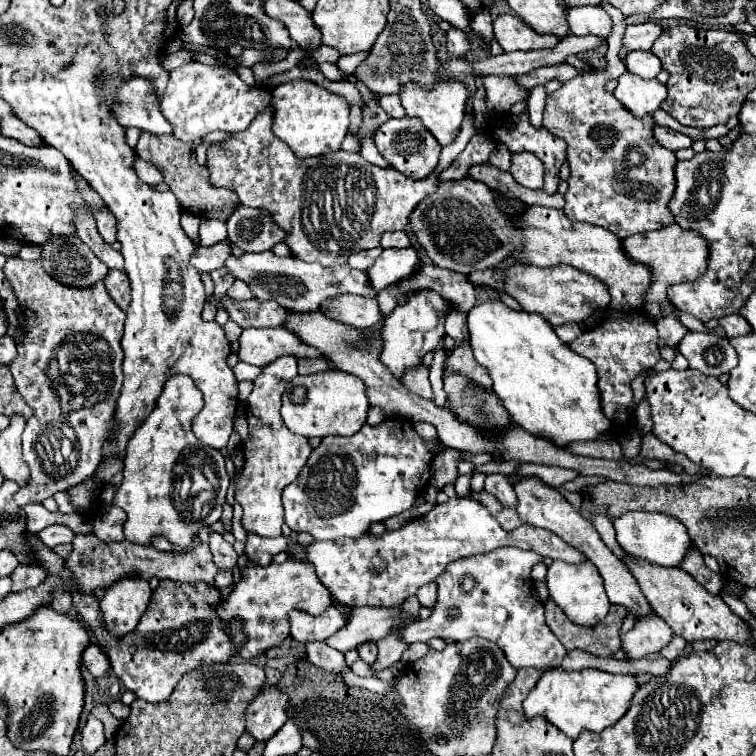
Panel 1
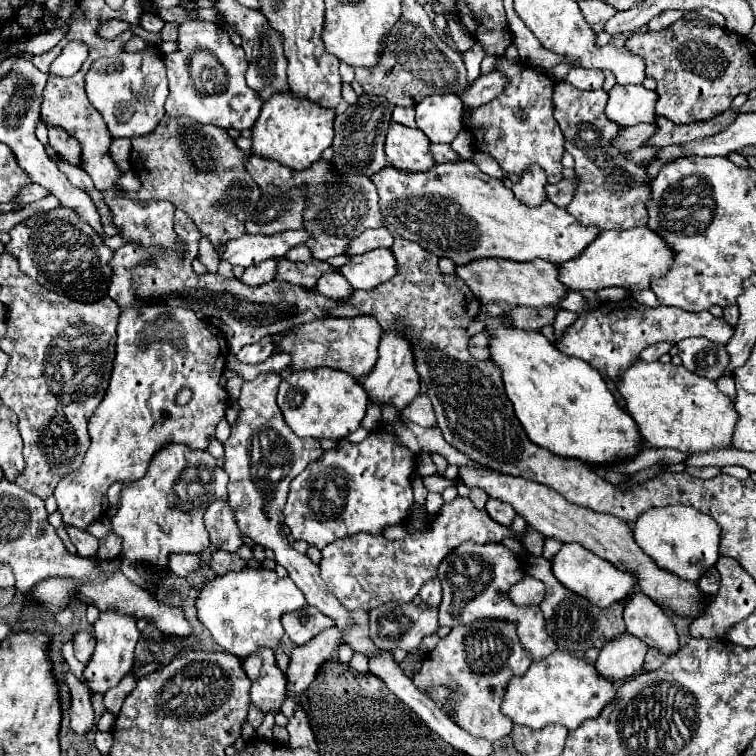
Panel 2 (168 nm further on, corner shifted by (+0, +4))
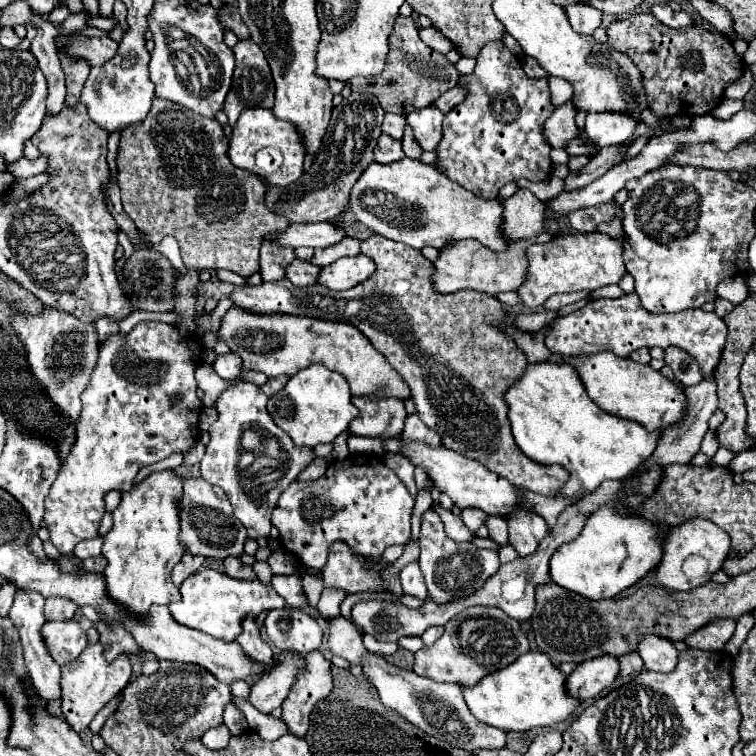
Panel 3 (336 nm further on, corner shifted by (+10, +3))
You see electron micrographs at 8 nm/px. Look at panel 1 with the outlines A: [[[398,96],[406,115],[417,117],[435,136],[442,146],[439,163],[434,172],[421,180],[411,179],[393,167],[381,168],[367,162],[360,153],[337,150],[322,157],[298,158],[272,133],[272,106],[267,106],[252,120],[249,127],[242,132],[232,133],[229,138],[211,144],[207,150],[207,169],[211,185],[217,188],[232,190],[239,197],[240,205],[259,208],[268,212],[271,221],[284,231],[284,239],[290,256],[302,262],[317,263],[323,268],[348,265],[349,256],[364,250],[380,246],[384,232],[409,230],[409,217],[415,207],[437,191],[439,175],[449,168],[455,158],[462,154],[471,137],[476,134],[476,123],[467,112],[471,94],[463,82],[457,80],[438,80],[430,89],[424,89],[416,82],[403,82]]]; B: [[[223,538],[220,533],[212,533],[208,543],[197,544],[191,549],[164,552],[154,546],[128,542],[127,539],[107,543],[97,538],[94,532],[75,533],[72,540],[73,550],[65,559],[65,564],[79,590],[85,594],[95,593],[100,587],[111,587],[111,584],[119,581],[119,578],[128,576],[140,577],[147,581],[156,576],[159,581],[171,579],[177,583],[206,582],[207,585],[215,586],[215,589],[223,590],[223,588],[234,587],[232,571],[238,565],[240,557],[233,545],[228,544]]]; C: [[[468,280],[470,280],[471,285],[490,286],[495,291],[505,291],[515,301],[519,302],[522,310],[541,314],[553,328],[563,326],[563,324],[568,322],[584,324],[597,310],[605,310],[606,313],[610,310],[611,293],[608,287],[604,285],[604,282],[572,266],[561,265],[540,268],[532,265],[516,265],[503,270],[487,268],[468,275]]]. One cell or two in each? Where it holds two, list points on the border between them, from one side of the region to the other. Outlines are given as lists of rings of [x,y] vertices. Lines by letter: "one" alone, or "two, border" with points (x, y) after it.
A: two, border (467, 112), (459, 127), (459, 133), (456, 138), (451, 143), (442, 147)
B: two, border (208, 543), (212, 560), (222, 569), (231, 571)
C: one

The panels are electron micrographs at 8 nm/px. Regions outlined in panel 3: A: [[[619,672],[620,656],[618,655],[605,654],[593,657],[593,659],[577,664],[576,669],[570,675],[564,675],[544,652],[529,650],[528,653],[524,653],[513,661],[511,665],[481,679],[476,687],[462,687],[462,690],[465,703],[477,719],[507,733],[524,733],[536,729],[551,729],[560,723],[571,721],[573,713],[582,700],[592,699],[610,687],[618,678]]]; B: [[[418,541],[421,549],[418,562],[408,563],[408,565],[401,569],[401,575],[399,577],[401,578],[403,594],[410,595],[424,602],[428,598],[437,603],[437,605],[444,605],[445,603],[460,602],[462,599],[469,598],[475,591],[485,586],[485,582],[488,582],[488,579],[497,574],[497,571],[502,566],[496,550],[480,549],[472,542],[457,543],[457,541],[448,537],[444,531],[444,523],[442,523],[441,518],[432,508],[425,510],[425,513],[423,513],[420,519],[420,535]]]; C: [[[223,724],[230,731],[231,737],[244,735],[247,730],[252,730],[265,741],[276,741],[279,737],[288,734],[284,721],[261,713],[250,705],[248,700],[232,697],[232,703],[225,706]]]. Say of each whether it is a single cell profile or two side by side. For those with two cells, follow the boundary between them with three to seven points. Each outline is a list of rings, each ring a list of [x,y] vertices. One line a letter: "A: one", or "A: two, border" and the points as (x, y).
A: two, border (568, 675), (566, 677), (567, 689), (581, 700)
B: two, border (418, 561), (424, 579), (428, 597)
C: two, border (232, 703), (240, 708), (250, 729)

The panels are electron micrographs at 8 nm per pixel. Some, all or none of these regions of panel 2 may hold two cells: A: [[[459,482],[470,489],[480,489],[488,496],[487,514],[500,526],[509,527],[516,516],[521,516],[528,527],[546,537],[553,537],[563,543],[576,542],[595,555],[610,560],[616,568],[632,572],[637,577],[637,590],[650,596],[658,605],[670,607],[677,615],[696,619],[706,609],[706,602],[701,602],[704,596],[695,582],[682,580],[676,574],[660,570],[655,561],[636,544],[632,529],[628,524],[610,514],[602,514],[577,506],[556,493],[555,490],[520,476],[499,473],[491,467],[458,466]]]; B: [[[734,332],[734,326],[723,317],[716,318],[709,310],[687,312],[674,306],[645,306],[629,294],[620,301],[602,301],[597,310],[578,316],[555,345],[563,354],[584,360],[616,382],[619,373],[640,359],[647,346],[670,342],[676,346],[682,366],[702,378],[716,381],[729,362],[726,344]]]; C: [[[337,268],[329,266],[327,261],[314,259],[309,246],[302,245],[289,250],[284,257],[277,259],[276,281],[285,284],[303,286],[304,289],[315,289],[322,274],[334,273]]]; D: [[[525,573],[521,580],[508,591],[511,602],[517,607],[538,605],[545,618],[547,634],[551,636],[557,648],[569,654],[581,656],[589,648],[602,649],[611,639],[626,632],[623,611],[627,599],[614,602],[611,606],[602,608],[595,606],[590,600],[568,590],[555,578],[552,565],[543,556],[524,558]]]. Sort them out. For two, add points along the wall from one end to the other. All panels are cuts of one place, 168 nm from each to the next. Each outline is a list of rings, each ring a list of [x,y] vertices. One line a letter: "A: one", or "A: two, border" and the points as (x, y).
A: two, border (488, 499), (499, 499), (508, 503), (516, 515)
B: two, border (674, 345), (683, 338), (701, 336), (725, 346)
C: two, border (283, 257), (292, 261), (314, 259)
D: two, border (525, 573), (529, 573), (537, 578), (544, 585), (544, 596), (538, 605)

